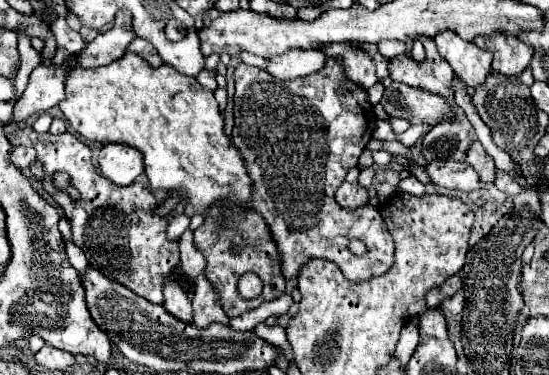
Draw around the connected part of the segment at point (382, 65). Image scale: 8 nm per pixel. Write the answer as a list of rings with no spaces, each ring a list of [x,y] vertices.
[[[360,45],[360,47],[370,51],[372,59],[374,59],[374,63],[376,63],[376,75],[378,75],[380,81],[384,81],[384,79],[388,77],[388,59],[382,57],[382,55],[376,51],[376,45]]]

